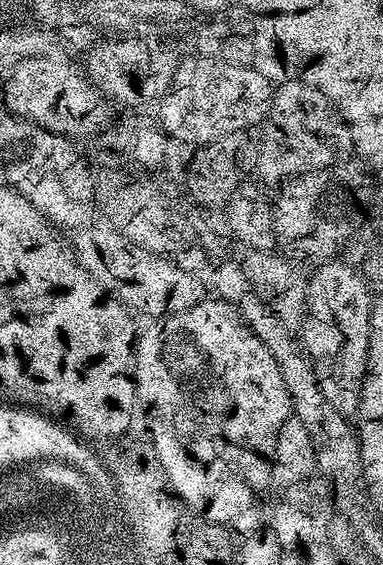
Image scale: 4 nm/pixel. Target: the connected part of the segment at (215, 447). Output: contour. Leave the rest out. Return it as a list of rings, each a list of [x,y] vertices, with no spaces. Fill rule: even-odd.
[[[206,299],[191,307],[191,311],[183,311],[170,317],[158,317],[146,325],[149,326],[142,333],[140,330],[135,341],[135,368],[132,378],[137,386],[137,405],[145,408],[145,421],[149,424],[148,436],[151,438],[153,450],[159,459],[161,470],[173,479],[173,492],[187,507],[199,509],[206,517],[211,517],[218,523],[231,521],[235,515],[250,512],[257,492],[265,484],[270,484],[269,466],[273,460],[275,443],[279,439],[279,427],[283,427],[285,420],[291,416],[287,387],[283,387],[283,375],[279,375],[279,366],[276,365],[275,359],[271,359],[271,351],[263,347],[261,340],[247,328],[241,316],[227,302],[216,299]]]

